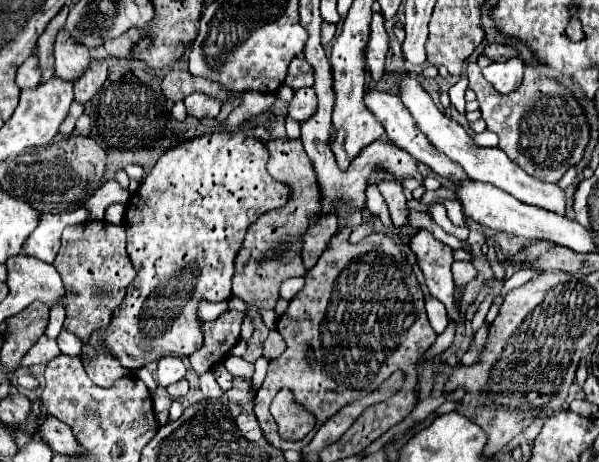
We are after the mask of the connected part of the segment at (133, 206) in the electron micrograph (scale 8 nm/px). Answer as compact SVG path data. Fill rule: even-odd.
M212 132L212 134L202 134L200 138L192 138L192 142L184 142L184 146L176 146L168 152L162 154L162 158L156 162L156 166L150 170L150 174L142 180L142 184L138 186L138 190L130 196L128 206L126 206L126 234L128 234L128 256L136 268L136 278L130 282L126 296L122 300L122 304L112 312L112 322L104 328L104 330L96 330L92 332L88 344L104 344L108 348L108 352L128 370L136 370L146 366L148 362L160 360L168 354L176 354L176 356L190 356L192 352L196 352L202 346L202 320L198 318L198 304L204 300L208 302L220 302L220 300L228 300L230 294L230 286L232 286L232 276L234 276L234 258L240 252L240 246L244 242L244 236L248 232L248 228L266 212L276 210L276 208L284 208L288 204L290 198L290 188L286 182L280 182L276 178L272 178L266 170L266 162L268 162L268 148L266 144L262 144L258 138L254 138L252 134L246 132Z

